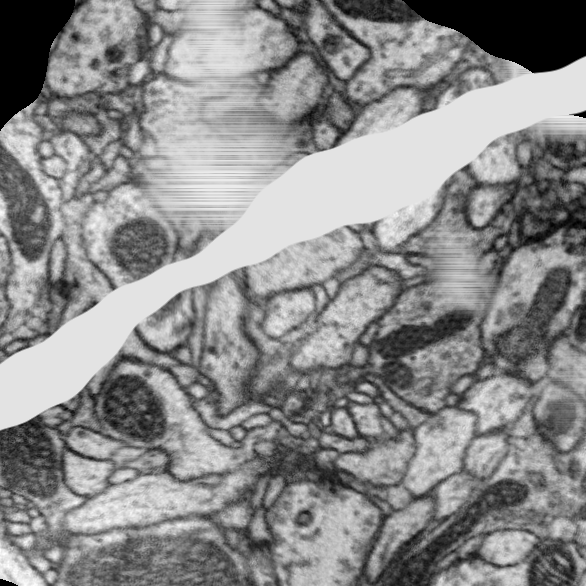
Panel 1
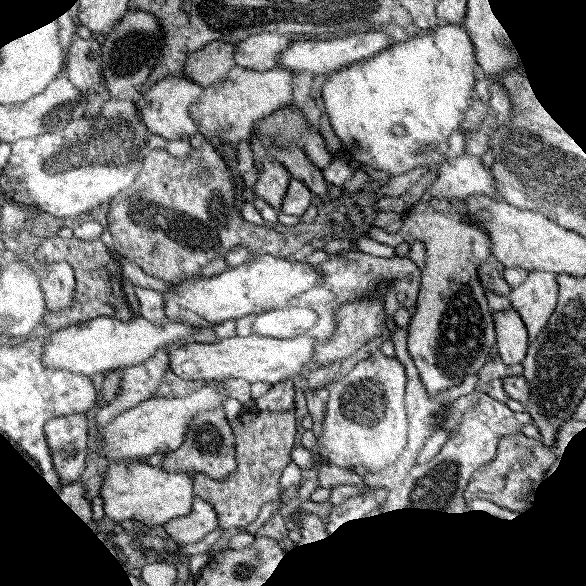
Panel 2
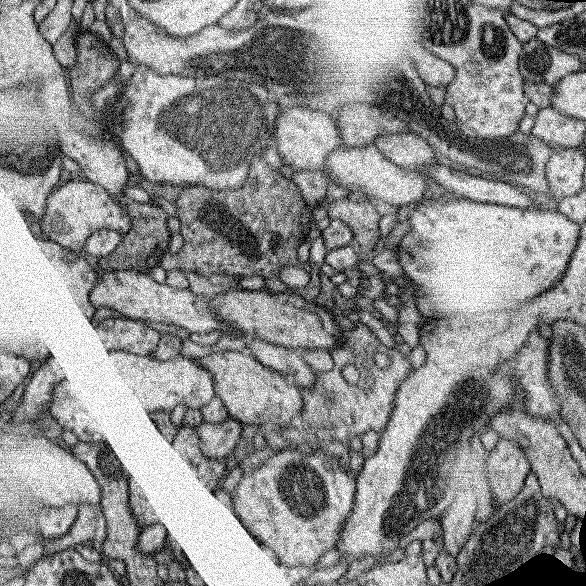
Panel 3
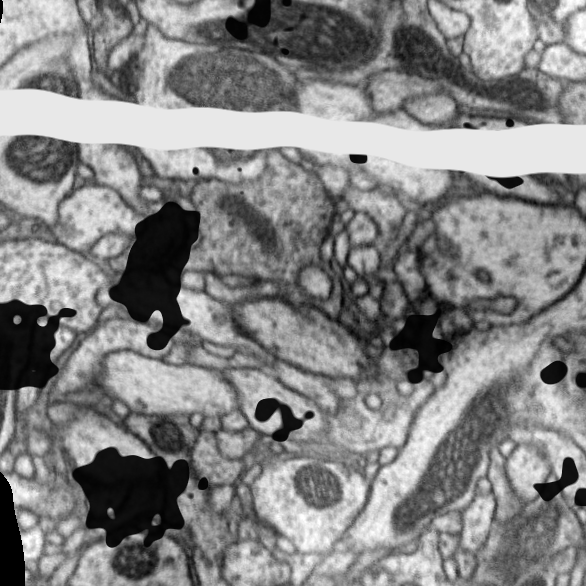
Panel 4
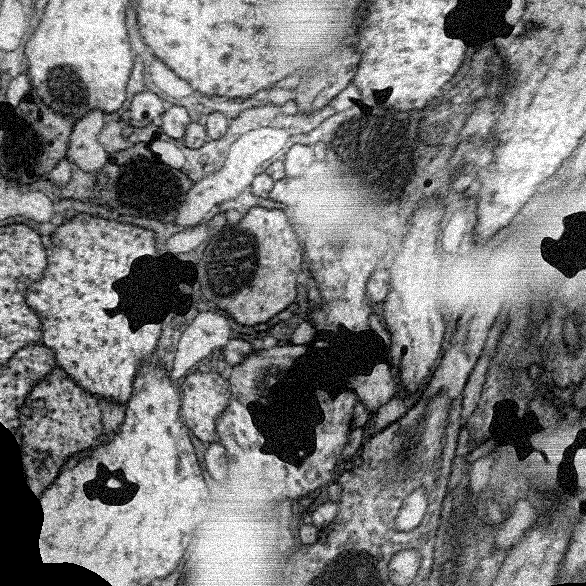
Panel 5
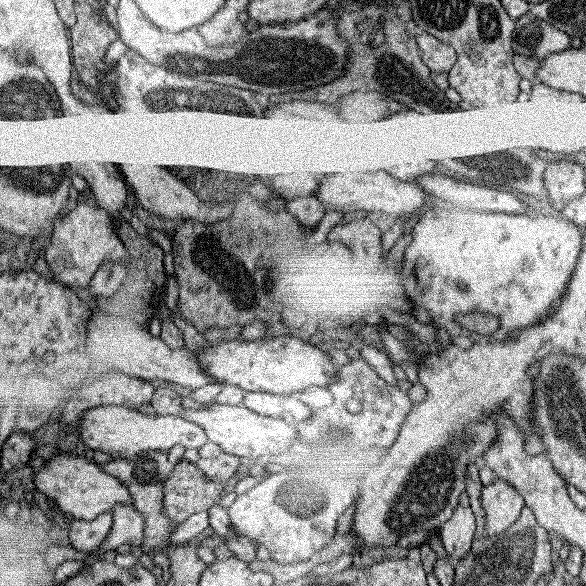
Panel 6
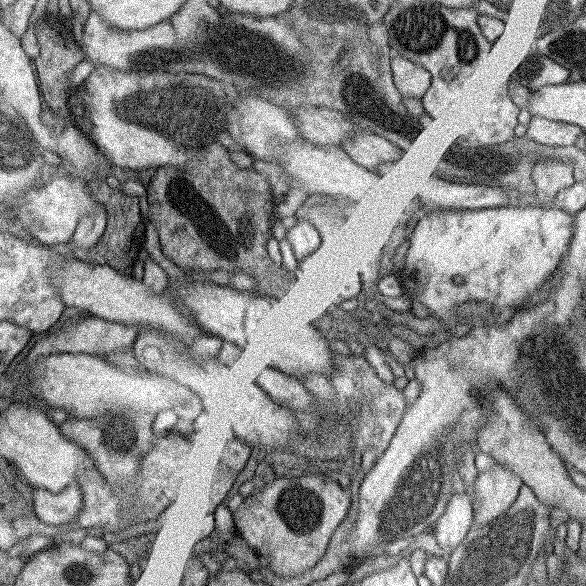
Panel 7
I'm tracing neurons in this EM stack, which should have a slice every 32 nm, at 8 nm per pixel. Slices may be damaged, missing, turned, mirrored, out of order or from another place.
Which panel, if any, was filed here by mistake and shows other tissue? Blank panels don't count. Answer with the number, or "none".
5

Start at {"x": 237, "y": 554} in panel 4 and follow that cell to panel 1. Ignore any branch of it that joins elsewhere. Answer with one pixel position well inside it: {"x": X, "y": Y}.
{"x": 67, "y": 145}

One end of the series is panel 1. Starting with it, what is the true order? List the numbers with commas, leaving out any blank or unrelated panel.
1, 2, 7, 6, 3, 4

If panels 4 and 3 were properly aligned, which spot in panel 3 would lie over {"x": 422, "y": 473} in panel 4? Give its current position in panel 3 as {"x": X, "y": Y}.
{"x": 406, "y": 469}

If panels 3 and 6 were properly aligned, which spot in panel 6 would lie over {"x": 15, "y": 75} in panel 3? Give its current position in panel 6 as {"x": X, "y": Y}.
{"x": 18, "y": 30}

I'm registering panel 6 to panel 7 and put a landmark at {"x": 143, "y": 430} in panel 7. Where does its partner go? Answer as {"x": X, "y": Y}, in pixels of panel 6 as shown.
{"x": 162, "y": 460}

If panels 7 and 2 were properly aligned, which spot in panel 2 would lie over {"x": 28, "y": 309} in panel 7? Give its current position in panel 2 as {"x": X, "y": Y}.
{"x": 61, "y": 399}

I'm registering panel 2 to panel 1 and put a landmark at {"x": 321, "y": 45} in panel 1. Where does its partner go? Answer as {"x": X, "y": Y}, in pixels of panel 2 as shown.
{"x": 79, "y": 456}

